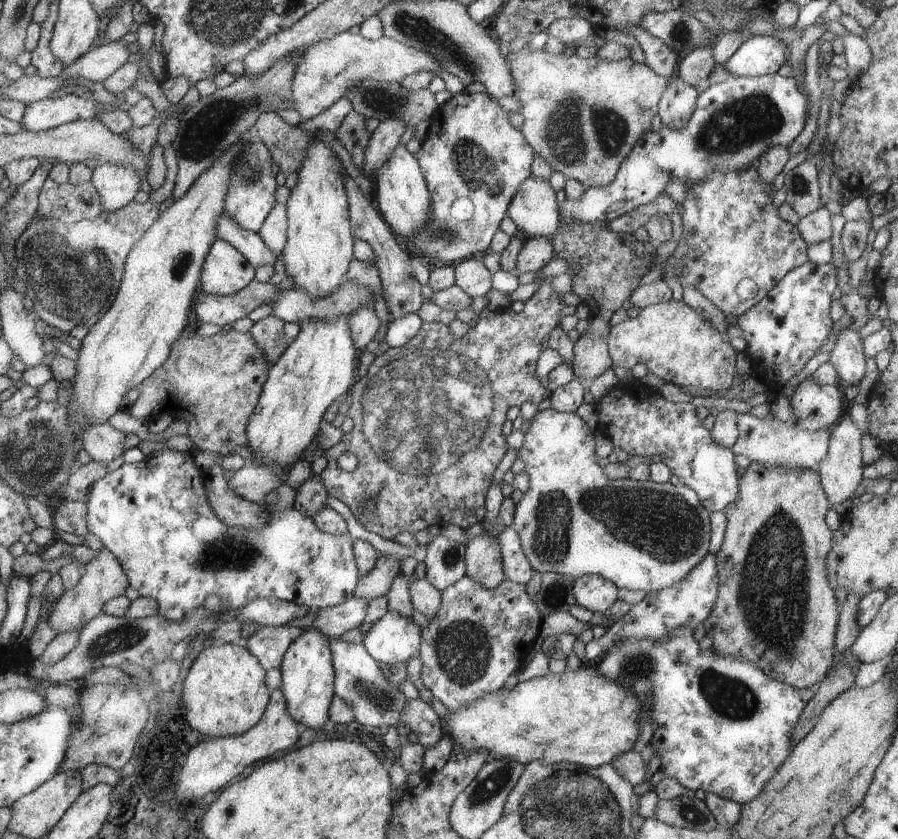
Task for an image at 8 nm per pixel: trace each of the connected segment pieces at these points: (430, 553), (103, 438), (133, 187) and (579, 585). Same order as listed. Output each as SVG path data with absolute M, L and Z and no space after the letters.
M439 535L427 545L425 579L440 592L458 582L464 574L464 544Z
M109 422L90 424L82 428L80 443L92 461L100 461L107 465L126 452L125 437L123 432L116 430Z
M101 164L92 171L91 183L101 196L102 210L116 212L134 201L140 190L140 172L134 166Z
M584 575L574 579L572 585L575 602L593 613L608 613L616 600L616 588L602 575Z

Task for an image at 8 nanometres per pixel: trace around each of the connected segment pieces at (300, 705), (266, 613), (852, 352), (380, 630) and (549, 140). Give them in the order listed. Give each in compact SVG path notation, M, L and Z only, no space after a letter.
M306 629L306 632L296 638L286 649L281 658L281 686L280 690L287 697L288 714L296 719L296 722L304 724L312 731L329 730L330 708L334 698L335 667L332 660L330 640L320 630Z
M270 596L270 598L258 598L243 606L237 619L242 622L256 622L264 627L278 627L290 625L294 620L306 618L312 608L300 606L294 602L280 600Z
M850 326L840 332L830 352L829 361L836 368L837 375L845 386L859 386L868 358L863 351L863 341L856 327Z
M388 611L370 628L363 644L380 664L404 664L419 656L423 629L412 617Z
M528 45L516 54L508 53L508 68L516 82L515 96L522 104L522 132L528 144L566 179L578 180L587 188L608 186L615 180L632 148L643 139L643 132L650 132L652 119L659 112L659 100L672 79L652 72L646 63L634 62L630 57L608 62L598 56L584 59L566 56L564 52L556 55L544 49L532 50Z

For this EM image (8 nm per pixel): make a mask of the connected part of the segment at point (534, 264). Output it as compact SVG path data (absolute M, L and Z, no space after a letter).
M524 237L516 268L520 273L538 273L554 257L550 237Z

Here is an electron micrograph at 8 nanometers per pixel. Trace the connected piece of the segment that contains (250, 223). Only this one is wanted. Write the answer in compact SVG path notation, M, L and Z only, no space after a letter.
M243 142L236 157L232 160L232 170L229 175L226 208L228 216L242 228L258 233L260 227L267 220L267 216L274 210L277 200L275 197L278 184L274 172L272 172L272 157L270 149L261 142Z

